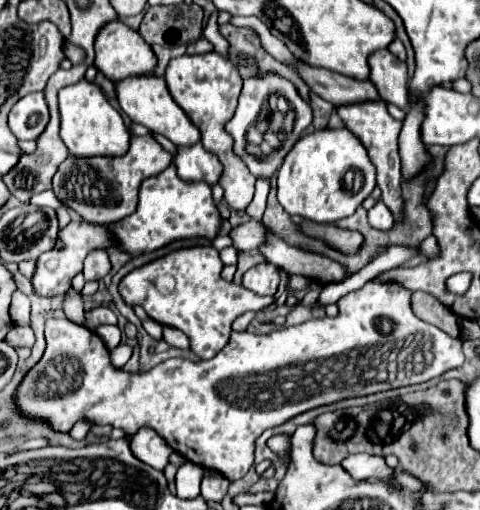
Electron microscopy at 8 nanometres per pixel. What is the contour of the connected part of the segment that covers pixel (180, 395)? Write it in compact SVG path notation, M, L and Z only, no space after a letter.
M370 280L366 282L360 290L354 290L346 296L342 296L338 300L338 316L334 318L320 318L320 320L308 320L300 326L292 326L292 328L282 328L282 330L274 330L270 334L252 334L252 332L232 332L230 336L230 342L210 360L200 360L200 362L192 362L192 360L184 360L184 358L172 358L172 360L166 360L162 364L158 364L156 368L148 370L148 372L134 372L134 374L128 374L124 370L118 370L110 364L110 356L108 356L108 348L104 346L104 342L100 340L100 336L96 336L94 332L90 332L88 328L80 326L80 324L74 324L66 318L58 318L58 320L48 320L46 322L46 352L42 356L42 360L24 376L24 382L20 384L18 388L18 394L16 394L16 402L18 402L18 408L28 414L28 416L34 416L34 418L44 418L50 422L50 426L54 430L60 430L60 432L68 432L74 422L78 418L86 418L90 420L92 424L112 424L114 428L122 428L126 432L126 438L130 438L138 428L142 426L150 426L154 428L166 442L172 450L176 450L178 454L186 456L190 462L194 464L200 464L200 466L206 466L210 470L218 470L222 476L226 476L230 482L232 480L240 480L246 476L246 472L254 466L254 448L256 448L256 440L258 436L266 430L266 428L272 428L272 426L280 426L282 422L290 420L292 416L300 414L300 412L306 412L310 408L316 408L316 406L324 406L324 404L332 404L336 400L342 400L342 398L350 398L350 396L366 396L366 394L374 394L374 392L382 392L382 390L392 390L392 388L400 388L400 386L410 386L410 384L418 384L418 382L426 382L426 380L432 380L452 368L460 368L464 364L464 354L462 354L462 340L460 338L452 338L448 336L446 332L442 332L440 328L432 326L432 324L426 324L422 322L420 318L414 316L412 312L412 304L410 304L410 296L412 292L408 288L404 288L402 284L398 282L376 282L376 280Z

